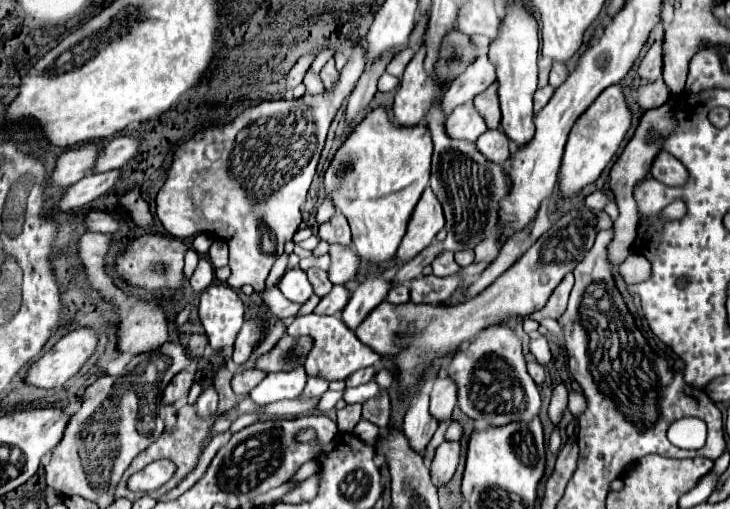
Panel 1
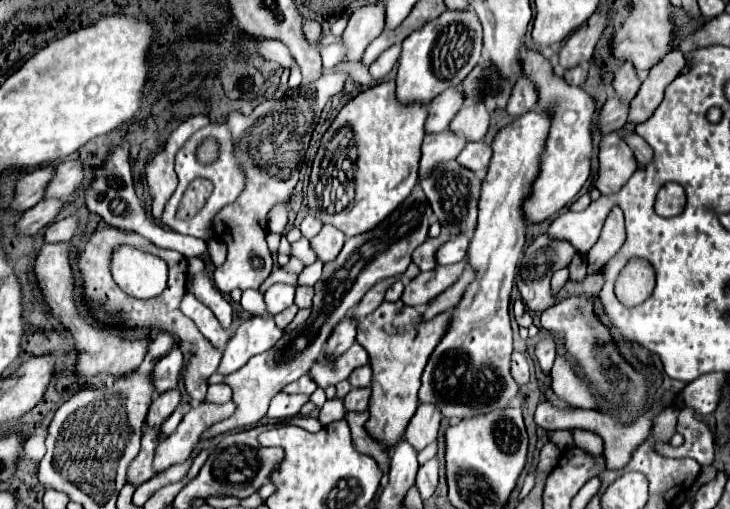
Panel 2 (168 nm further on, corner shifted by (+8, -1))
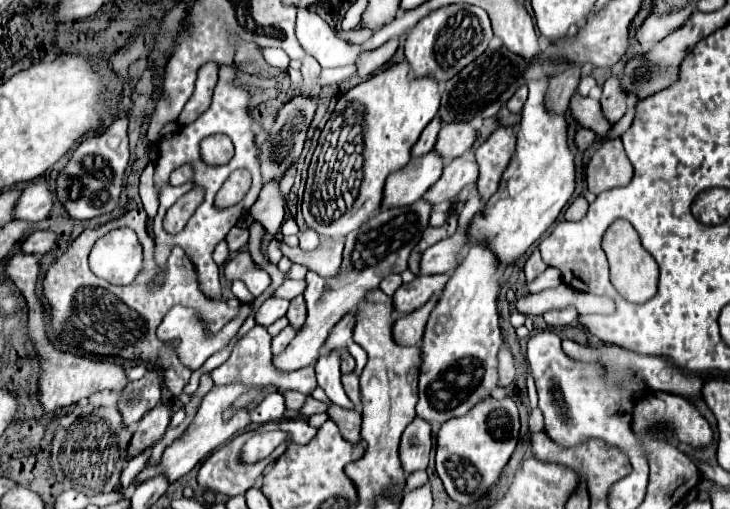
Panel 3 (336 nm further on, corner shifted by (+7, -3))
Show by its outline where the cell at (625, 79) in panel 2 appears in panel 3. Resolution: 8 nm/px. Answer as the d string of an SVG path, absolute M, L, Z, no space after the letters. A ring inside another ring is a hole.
M609 77L603 85L603 95L601 95L601 107L605 111L605 117L615 123L625 115L627 103L629 103L631 95L627 91L623 91L619 77Z

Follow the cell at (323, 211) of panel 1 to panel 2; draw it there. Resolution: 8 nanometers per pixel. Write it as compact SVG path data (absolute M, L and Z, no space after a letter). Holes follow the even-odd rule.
M308 215L308 217L300 223L300 231L302 231L302 235L304 235L306 239L316 237L316 233L320 233L320 227L322 227L322 223L320 223L314 215Z

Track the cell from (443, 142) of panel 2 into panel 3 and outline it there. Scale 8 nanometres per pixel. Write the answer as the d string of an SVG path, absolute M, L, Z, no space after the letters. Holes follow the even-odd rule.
M429 151L421 157L413 157L409 161L409 167L405 167L405 171L393 173L389 175L389 183L385 183L385 207L395 207L395 205L409 205L417 199L421 199L425 195L425 191L437 183L437 179L443 173L443 167L447 165L447 159L441 157L437 151Z

